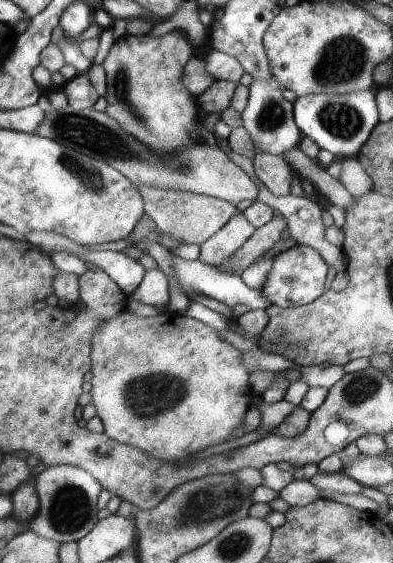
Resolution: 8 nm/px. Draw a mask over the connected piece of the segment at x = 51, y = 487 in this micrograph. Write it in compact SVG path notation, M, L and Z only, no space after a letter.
M75 465L49 466L35 477L41 495L40 511L33 517L32 529L60 544L85 539L101 520L97 515L99 497L106 494L105 486L94 474Z

